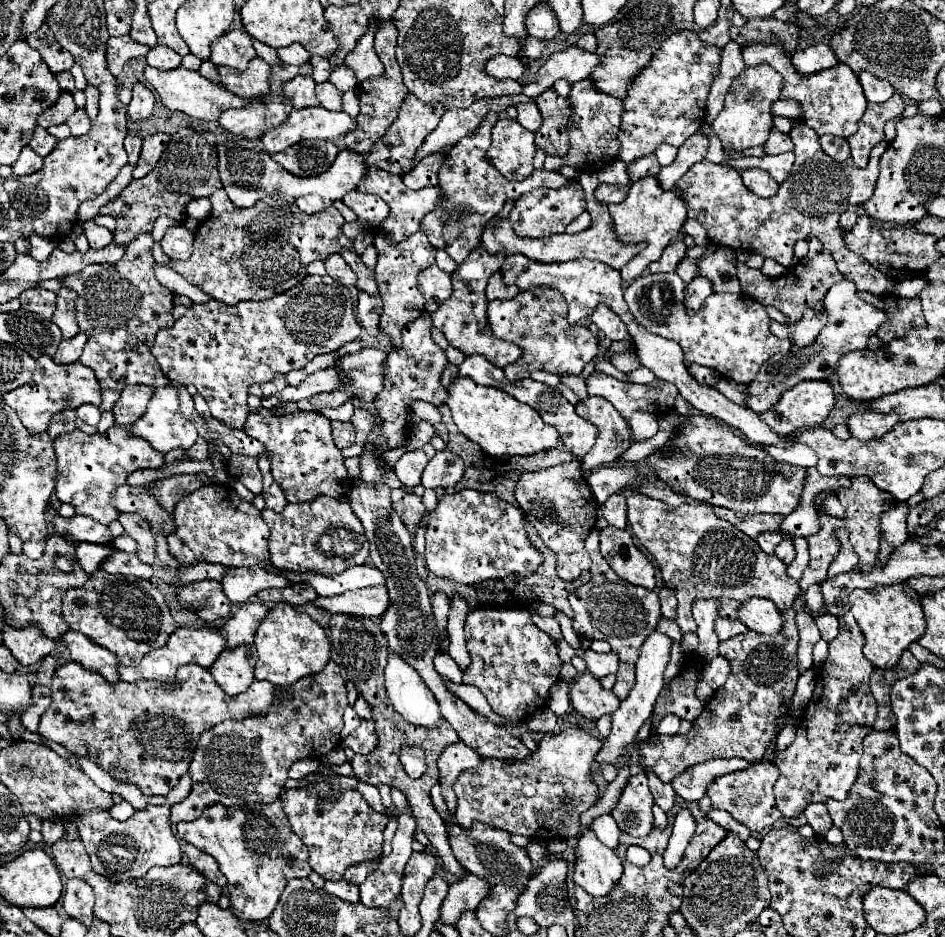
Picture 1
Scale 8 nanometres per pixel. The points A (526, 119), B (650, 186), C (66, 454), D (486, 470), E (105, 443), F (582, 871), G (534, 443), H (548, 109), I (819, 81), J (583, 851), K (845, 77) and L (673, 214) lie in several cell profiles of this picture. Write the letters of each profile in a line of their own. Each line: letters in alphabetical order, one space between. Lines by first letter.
A
B L
C E
D
F J
G
H
I K

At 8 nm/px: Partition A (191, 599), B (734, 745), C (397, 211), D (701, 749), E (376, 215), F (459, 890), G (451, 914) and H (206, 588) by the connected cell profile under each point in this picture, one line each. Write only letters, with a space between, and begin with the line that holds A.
A H
B D
C
E
F G

